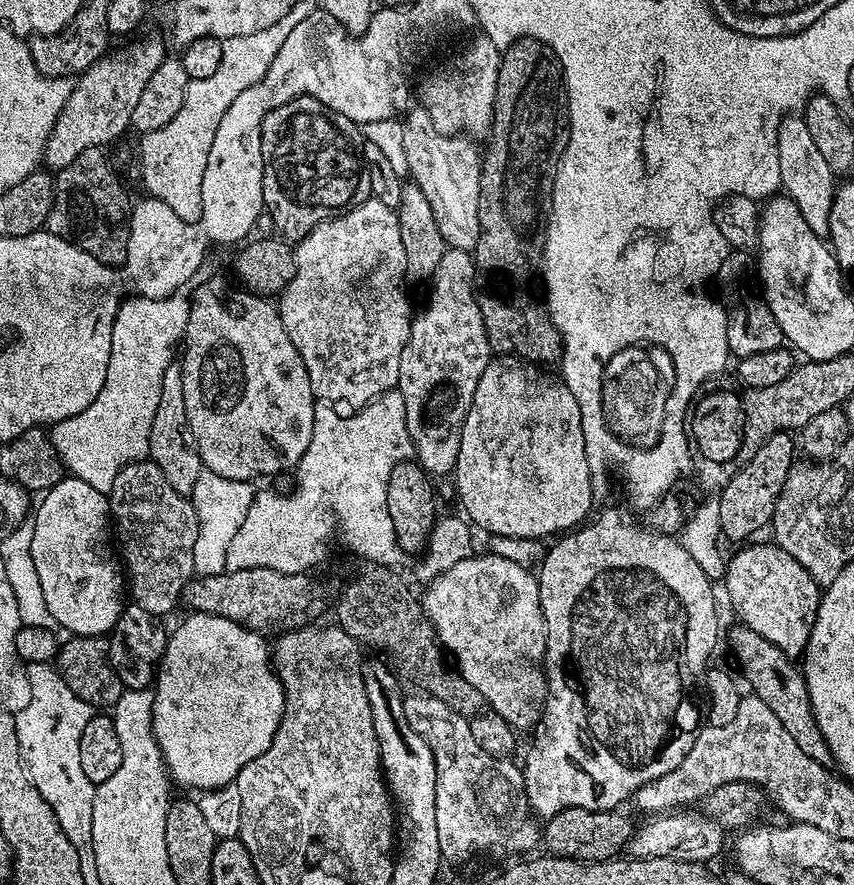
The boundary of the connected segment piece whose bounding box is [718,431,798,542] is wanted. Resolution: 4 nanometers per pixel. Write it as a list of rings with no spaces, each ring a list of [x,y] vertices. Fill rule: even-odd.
[[[776,432],[769,440],[762,442],[754,458],[750,458],[750,462],[746,462],[746,466],[742,466],[742,470],[738,470],[738,474],[734,474],[734,478],[730,478],[730,482],[719,489],[718,511],[721,514],[721,530],[725,541],[751,541],[755,532],[763,528],[765,531],[771,525],[778,494],[782,494],[782,486],[786,486],[786,474],[790,474],[797,456],[798,444],[793,433]]]

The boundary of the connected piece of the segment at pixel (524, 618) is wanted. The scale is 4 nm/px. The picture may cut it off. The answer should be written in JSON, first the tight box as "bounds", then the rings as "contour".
{"bounds":[422,554,548,729],"contour":[[[473,554],[451,566],[424,588],[422,607],[436,637],[449,657],[452,656],[457,672],[482,694],[485,705],[497,712],[511,728],[535,729],[544,715],[544,703],[548,697],[548,678],[544,674],[546,650],[546,622],[540,605],[540,582],[527,567],[509,558],[491,554]]]}

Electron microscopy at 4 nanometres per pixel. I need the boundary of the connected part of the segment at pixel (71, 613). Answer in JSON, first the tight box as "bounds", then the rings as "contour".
{"bounds":[30,474,126,636],"contour":[[[68,474],[43,493],[41,500],[44,501],[37,512],[35,509],[32,520],[34,542],[30,542],[30,554],[34,554],[38,582],[42,586],[42,595],[46,597],[43,607],[72,636],[104,636],[111,633],[126,603],[126,580],[110,535],[107,495],[94,490],[90,482],[82,482],[77,476]]]}

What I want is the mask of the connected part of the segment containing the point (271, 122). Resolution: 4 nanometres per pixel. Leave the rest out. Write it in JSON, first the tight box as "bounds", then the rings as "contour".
{"bounds":[262,96,372,242],"contour":[[[296,96],[286,102],[286,106],[278,106],[278,110],[266,114],[262,122],[262,162],[264,207],[272,217],[273,229],[289,242],[299,242],[314,226],[344,215],[372,195],[370,174],[364,165],[362,144],[358,139],[358,125],[309,96]]]}

